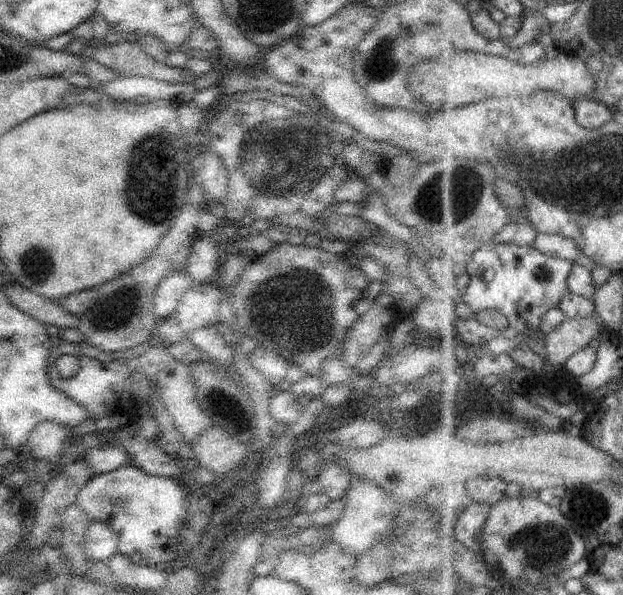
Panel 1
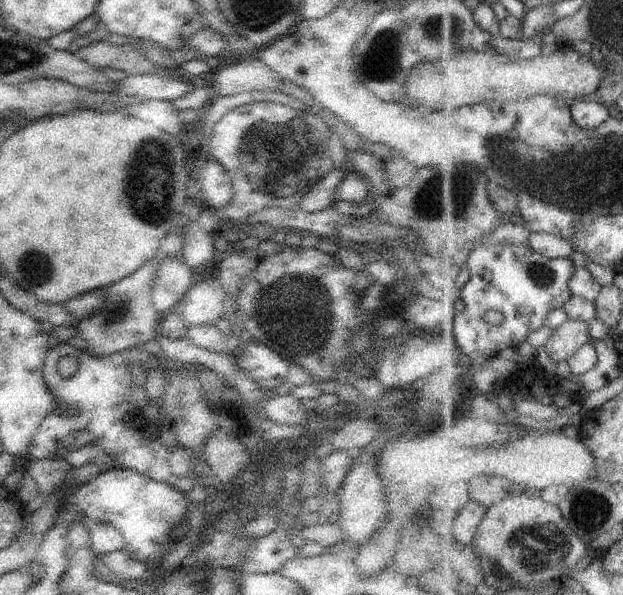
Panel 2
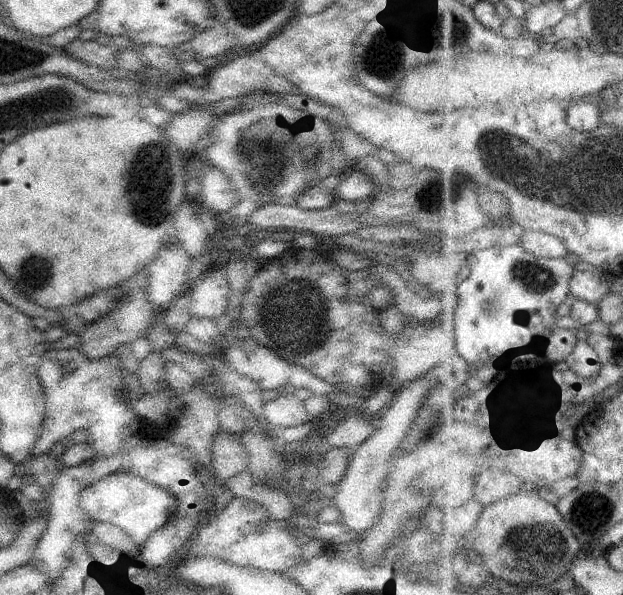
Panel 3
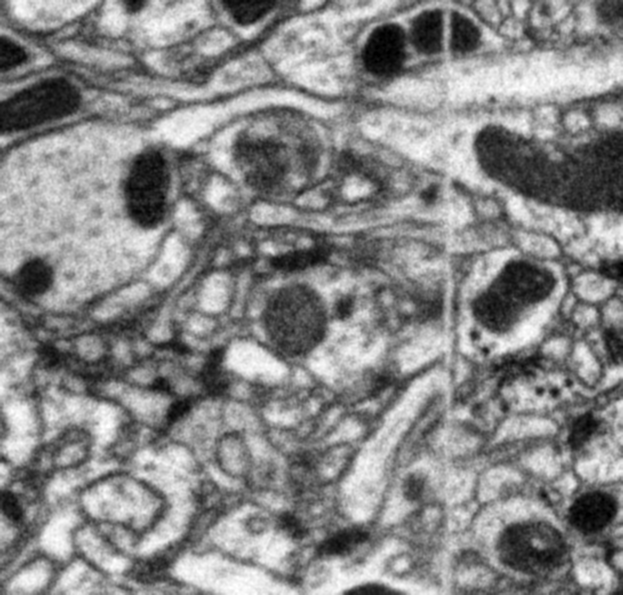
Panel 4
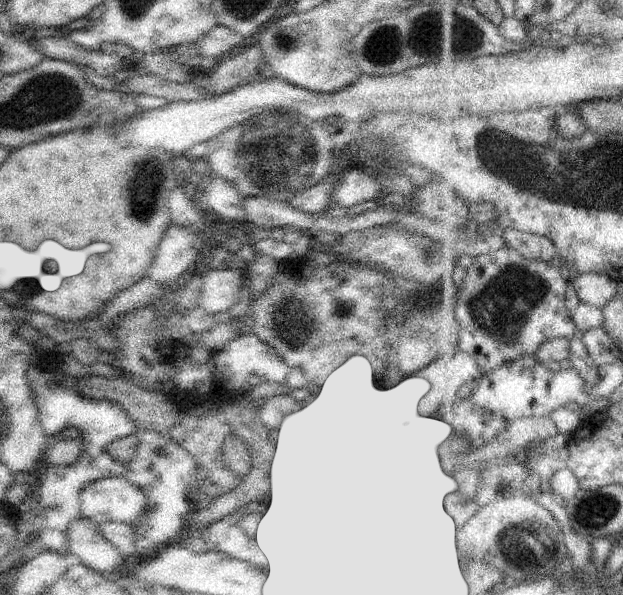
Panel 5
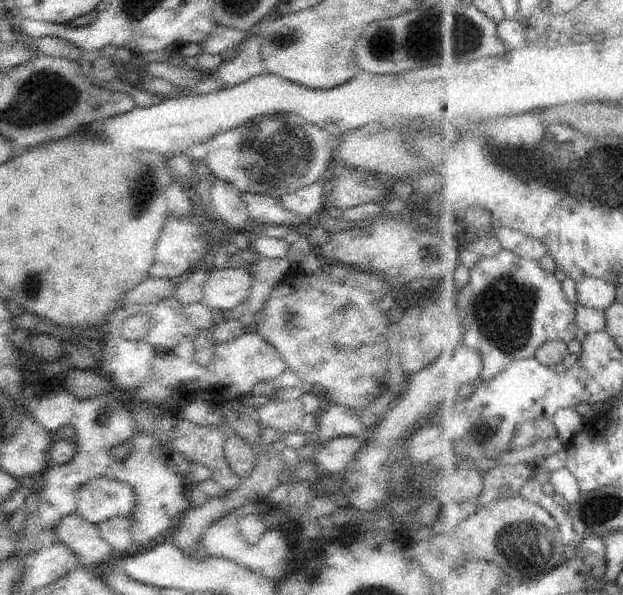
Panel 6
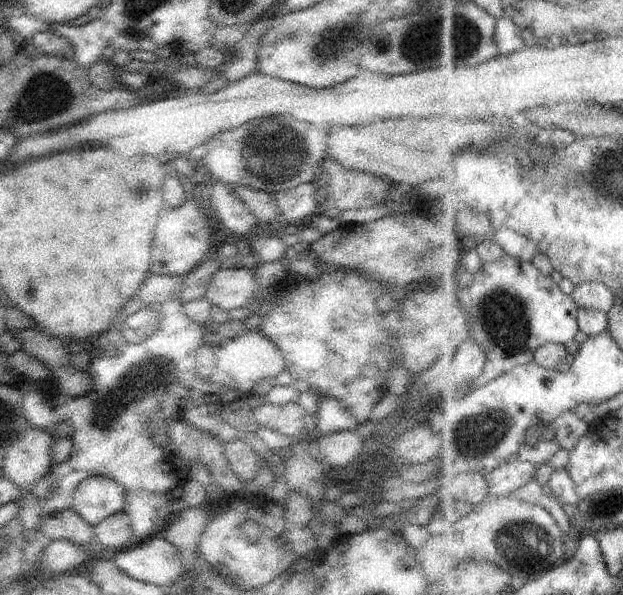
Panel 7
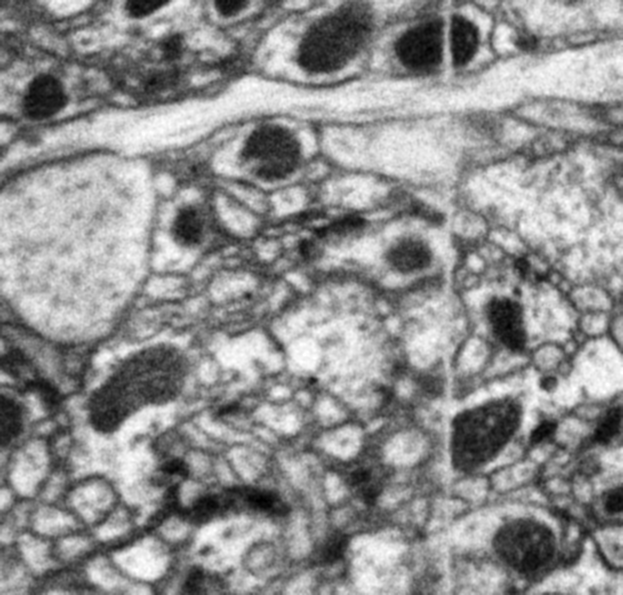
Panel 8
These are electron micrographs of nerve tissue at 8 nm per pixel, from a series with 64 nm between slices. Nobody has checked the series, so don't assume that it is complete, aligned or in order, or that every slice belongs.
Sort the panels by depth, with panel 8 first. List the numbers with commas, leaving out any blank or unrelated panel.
8, 7, 6, 5, 4, 3, 2, 1

